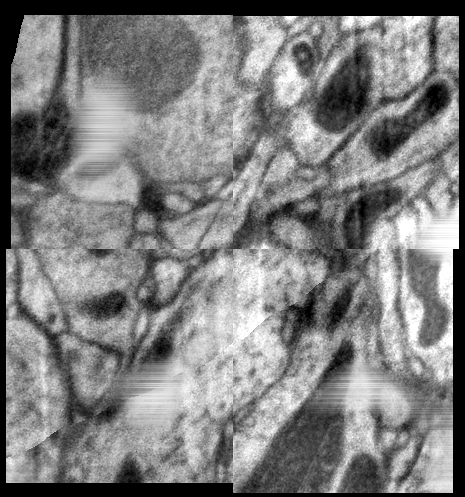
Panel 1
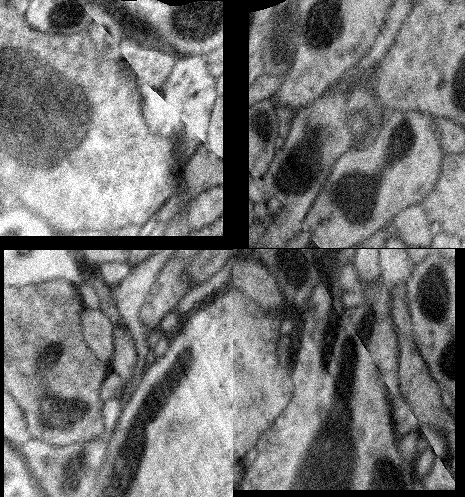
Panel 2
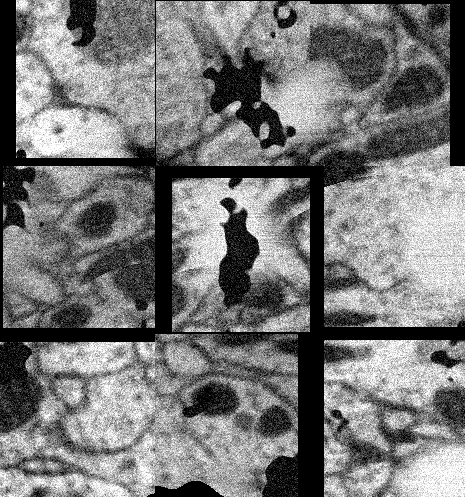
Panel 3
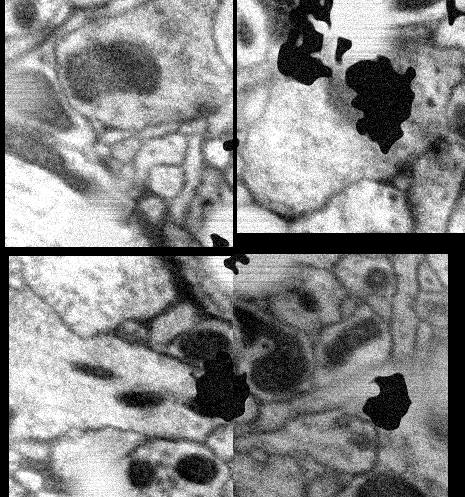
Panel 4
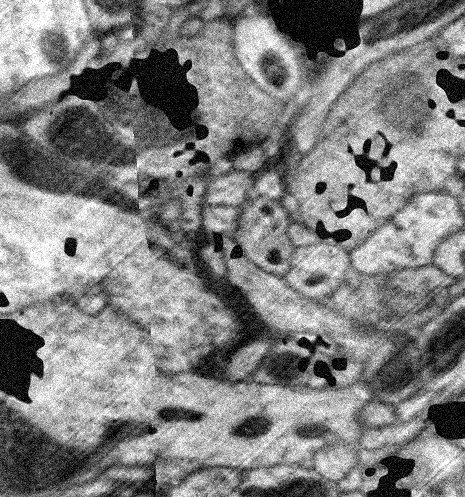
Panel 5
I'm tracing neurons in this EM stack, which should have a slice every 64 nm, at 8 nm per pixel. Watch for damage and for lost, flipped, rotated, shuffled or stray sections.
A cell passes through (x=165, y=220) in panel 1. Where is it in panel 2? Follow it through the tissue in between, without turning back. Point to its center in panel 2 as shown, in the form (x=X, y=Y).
(x=129, y=296)

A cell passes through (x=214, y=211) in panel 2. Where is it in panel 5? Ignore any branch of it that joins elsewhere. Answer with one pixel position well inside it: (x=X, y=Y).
(x=316, y=270)

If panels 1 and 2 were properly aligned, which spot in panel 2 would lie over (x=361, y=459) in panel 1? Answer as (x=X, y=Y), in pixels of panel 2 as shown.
(x=384, y=468)

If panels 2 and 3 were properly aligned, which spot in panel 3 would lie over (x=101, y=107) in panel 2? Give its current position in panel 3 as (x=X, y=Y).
(x=99, y=75)

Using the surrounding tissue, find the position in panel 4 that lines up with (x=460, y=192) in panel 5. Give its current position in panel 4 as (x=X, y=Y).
(x=400, y=184)

